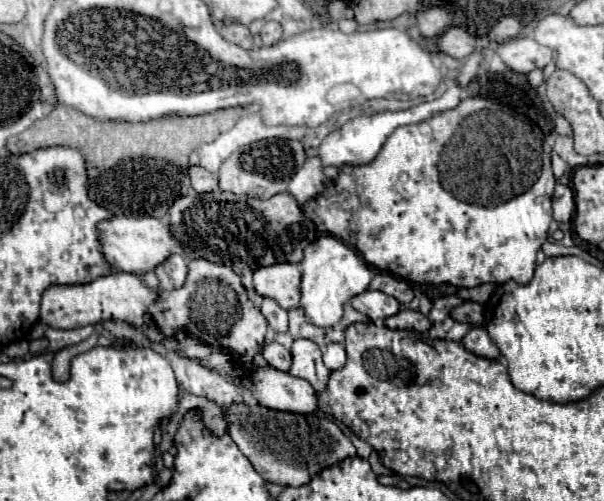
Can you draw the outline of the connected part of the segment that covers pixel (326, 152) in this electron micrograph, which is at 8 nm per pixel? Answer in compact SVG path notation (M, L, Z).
M453 83L449 85L449 89L439 97L439 99L433 99L433 101L427 101L427 103L421 103L417 107L411 107L407 111L397 111L397 113L391 113L391 111L385 111L385 113L375 113L375 115L363 115L363 117L355 117L351 121L347 121L343 127L339 127L337 131L329 133L323 143L319 145L319 151L317 151L317 157L321 159L323 165L333 165L333 167L343 167L343 165L365 165L369 161L375 159L377 151L381 149L381 145L385 143L385 139L401 125L411 125L411 123L419 123L419 121L425 121L433 115L439 115L443 111L449 111L453 107L457 107L463 99L463 87L459 83Z

